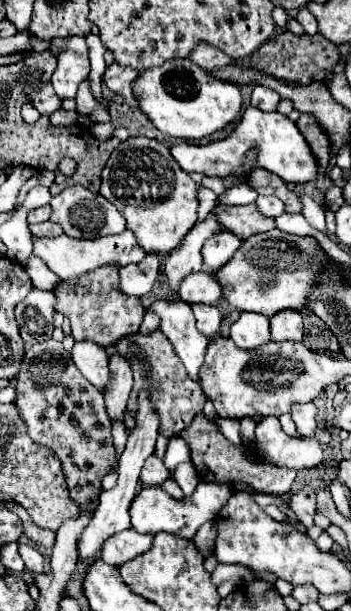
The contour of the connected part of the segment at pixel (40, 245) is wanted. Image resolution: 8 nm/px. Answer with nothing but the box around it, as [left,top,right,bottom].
[34,230,146,280]

